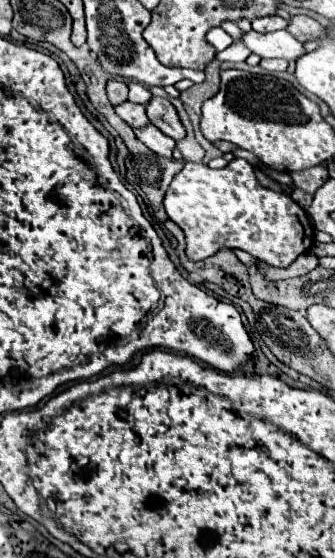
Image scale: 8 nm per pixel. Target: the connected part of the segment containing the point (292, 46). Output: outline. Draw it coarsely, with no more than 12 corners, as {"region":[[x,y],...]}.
{"region":[[288,31],[242,33],[260,57],[296,61],[306,51]]}

